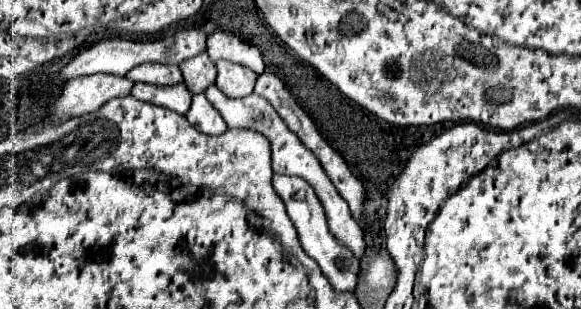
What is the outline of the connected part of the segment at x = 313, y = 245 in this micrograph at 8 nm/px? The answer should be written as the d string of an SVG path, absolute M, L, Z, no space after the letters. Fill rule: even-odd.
M274 174L274 190L280 194L290 220L294 222L302 248L304 252L314 258L318 262L318 266L322 268L324 276L328 278L328 282L332 284L332 288L336 292L354 292L356 284L358 284L358 272L360 272L360 262L354 258L354 254L350 254L350 250L346 250L346 246L342 246L328 230L326 224L326 216L324 216L324 208L314 192L314 188L298 176L282 176L282 174Z

